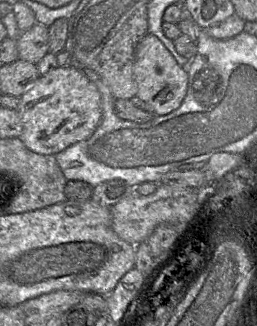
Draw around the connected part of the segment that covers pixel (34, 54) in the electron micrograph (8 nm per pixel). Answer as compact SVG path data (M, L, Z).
M36 23L30 29L20 32L17 48L21 60L37 65L50 52L48 27Z

